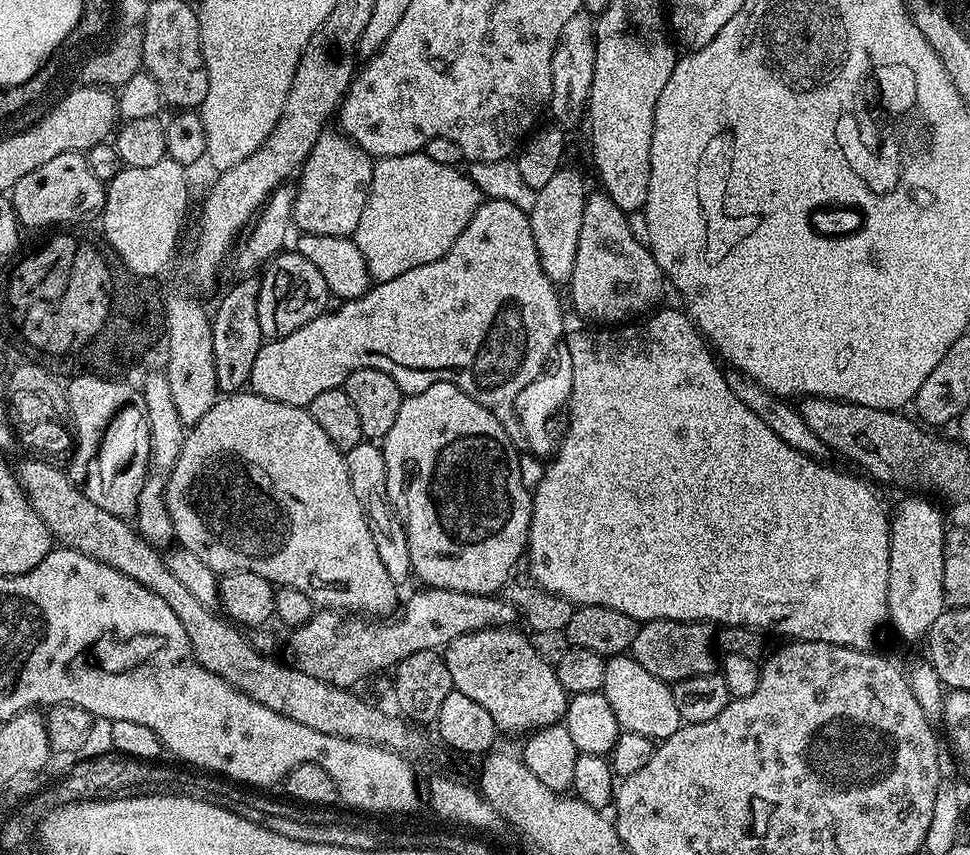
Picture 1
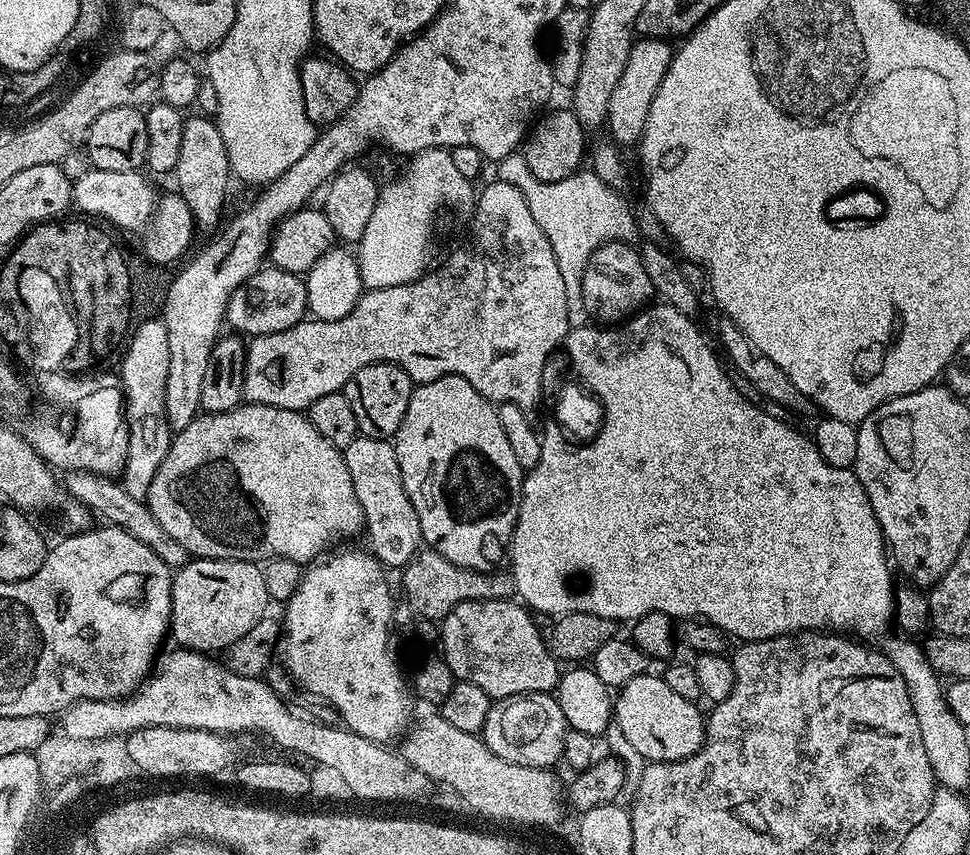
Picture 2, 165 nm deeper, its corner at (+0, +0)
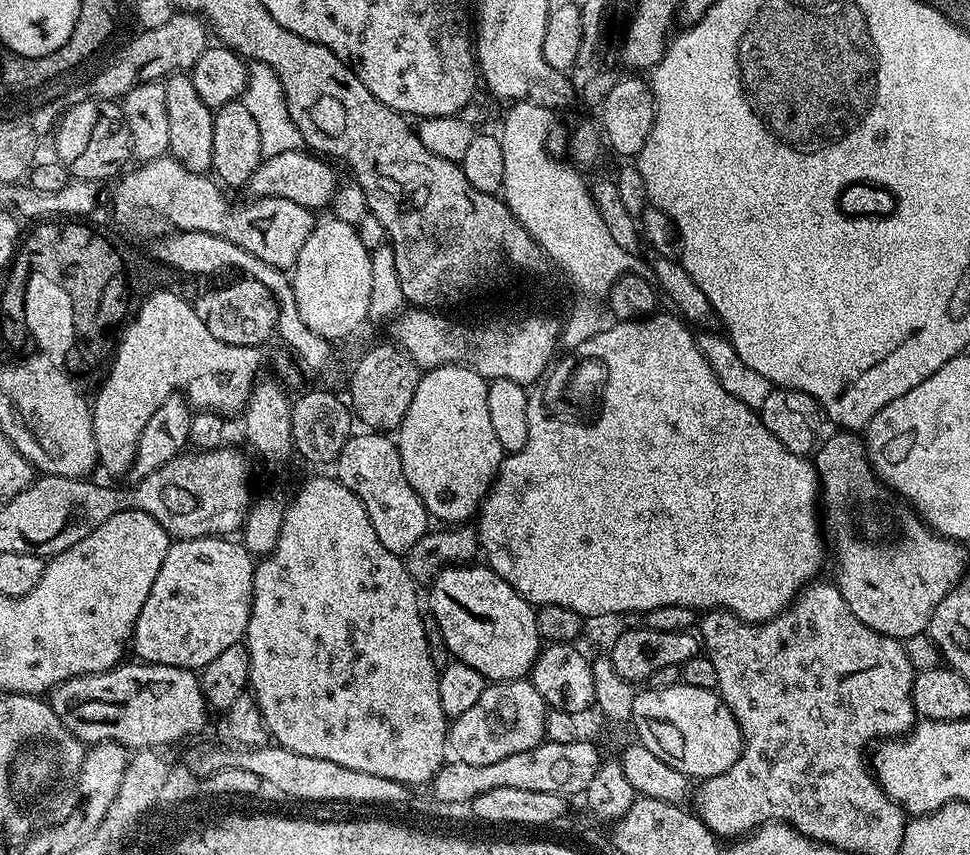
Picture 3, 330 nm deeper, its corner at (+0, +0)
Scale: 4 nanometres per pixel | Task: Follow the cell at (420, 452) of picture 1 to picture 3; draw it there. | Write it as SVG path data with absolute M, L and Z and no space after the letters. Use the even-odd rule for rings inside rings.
M466 364L429 368L421 375L410 410L402 418L395 437L402 470L433 521L445 520L448 526L471 521L500 472L506 453L490 422L488 385Z

